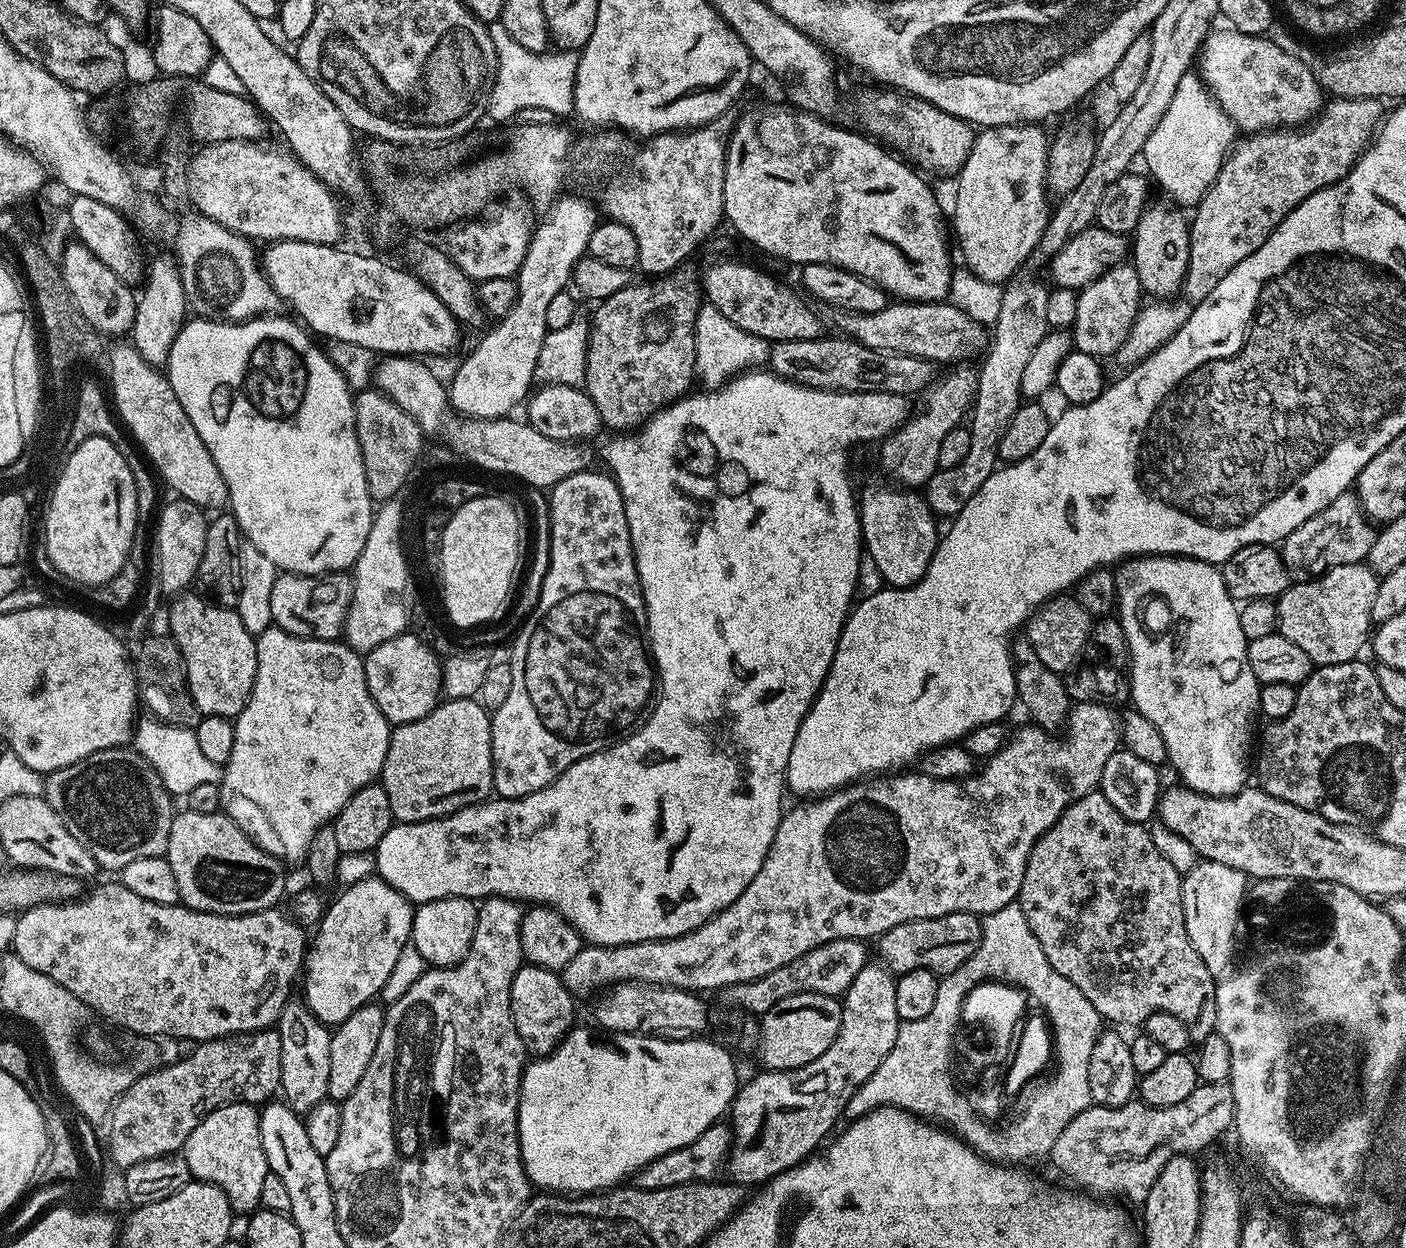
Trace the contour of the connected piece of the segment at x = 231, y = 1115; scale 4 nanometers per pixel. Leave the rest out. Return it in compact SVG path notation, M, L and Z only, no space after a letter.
M223 1104L214 1110L186 1138L182 1155L196 1180L218 1186L230 1202L233 1213L251 1214L260 1208L262 1181L269 1172L262 1150L260 1114L250 1104Z

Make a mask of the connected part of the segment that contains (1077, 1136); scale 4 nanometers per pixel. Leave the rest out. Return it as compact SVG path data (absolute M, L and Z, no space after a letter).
M1225 1082L1223 1084L1197 1084L1194 1090L1190 1090L1183 1102L1177 1102L1175 1106L1166 1106L1165 1108L1151 1108L1148 1104L1141 1102L1139 1099L1133 1098L1127 1104L1111 1108L1110 1106L1102 1106L1101 1104L1092 1104L1091 1107L1082 1110L1077 1117L1072 1118L1067 1124L1062 1134L1058 1136L1058 1140L1054 1142L1054 1146L1049 1150L1046 1160L1052 1163L1052 1168L1065 1180L1065 1185L1071 1186L1073 1189L1079 1190L1084 1194L1091 1194L1096 1198L1116 1198L1112 1196L1125 1196L1128 1200L1136 1200L1142 1202L1148 1197L1150 1186L1154 1186L1154 1182L1158 1178L1158 1174L1162 1174L1162 1170L1166 1166L1166 1162L1170 1162L1170 1158L1175 1156L1186 1156L1189 1154L1197 1154L1203 1148L1208 1148L1224 1131L1233 1127L1236 1119L1236 1111L1234 1110L1234 1098L1232 1097L1232 1085Z

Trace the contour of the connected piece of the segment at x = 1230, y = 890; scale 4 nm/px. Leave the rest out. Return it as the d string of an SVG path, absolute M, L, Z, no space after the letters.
M1200 860L1191 870L1183 873L1182 879L1186 934L1194 950L1198 950L1198 958L1206 962L1206 970L1216 977L1228 964L1228 948L1232 948L1232 920L1236 920L1237 907L1244 904L1246 877L1230 866L1222 866L1222 862Z

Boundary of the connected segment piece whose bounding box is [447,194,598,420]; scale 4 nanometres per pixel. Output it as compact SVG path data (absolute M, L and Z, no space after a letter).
M564 194L552 201L543 213L544 221L535 225L526 258L522 258L520 271L514 277L514 306L483 333L485 336L477 342L476 349L457 366L452 384L447 385L448 402L461 417L498 420L507 417L511 413L508 411L529 395L539 348L550 331L552 299L569 287L572 267L587 253L590 234L596 229L597 209L593 208L580 196Z

